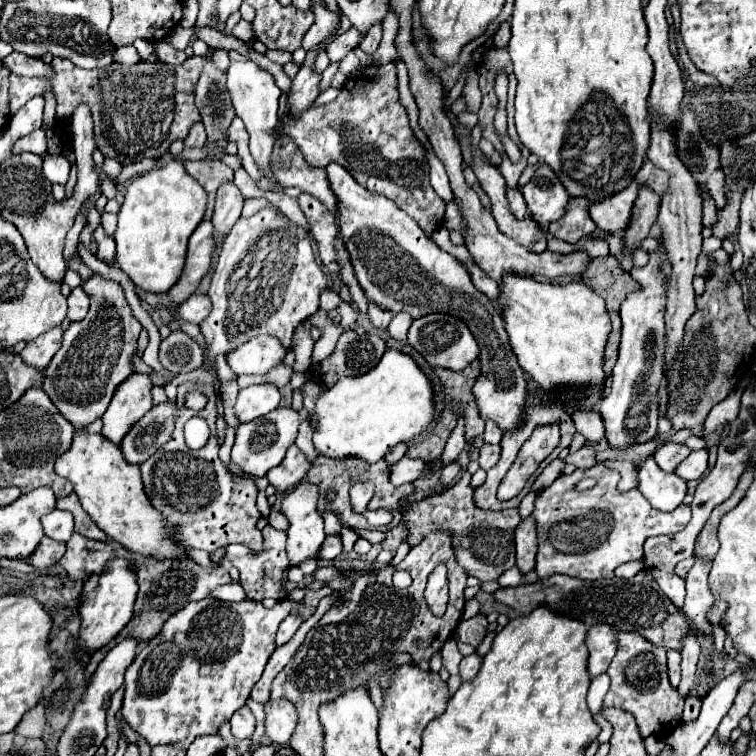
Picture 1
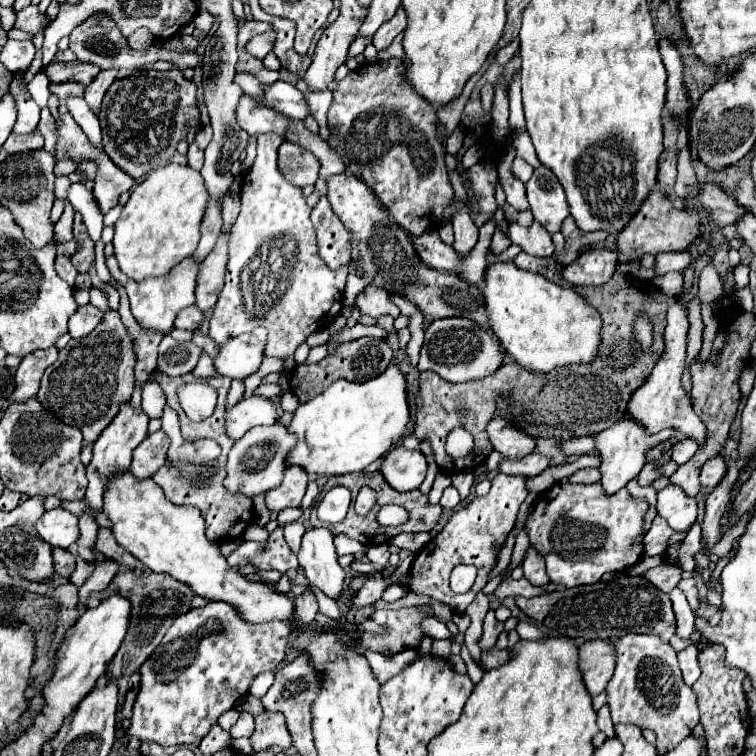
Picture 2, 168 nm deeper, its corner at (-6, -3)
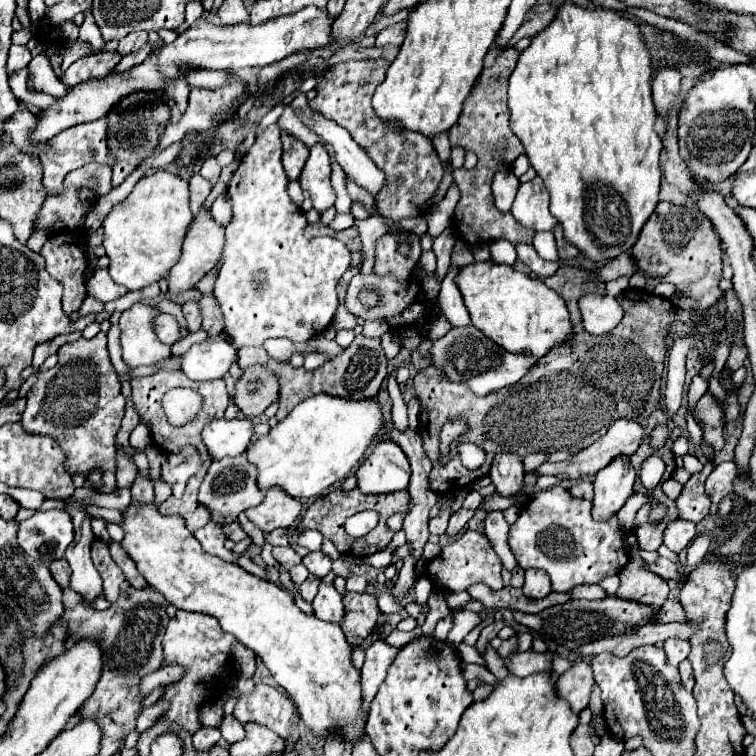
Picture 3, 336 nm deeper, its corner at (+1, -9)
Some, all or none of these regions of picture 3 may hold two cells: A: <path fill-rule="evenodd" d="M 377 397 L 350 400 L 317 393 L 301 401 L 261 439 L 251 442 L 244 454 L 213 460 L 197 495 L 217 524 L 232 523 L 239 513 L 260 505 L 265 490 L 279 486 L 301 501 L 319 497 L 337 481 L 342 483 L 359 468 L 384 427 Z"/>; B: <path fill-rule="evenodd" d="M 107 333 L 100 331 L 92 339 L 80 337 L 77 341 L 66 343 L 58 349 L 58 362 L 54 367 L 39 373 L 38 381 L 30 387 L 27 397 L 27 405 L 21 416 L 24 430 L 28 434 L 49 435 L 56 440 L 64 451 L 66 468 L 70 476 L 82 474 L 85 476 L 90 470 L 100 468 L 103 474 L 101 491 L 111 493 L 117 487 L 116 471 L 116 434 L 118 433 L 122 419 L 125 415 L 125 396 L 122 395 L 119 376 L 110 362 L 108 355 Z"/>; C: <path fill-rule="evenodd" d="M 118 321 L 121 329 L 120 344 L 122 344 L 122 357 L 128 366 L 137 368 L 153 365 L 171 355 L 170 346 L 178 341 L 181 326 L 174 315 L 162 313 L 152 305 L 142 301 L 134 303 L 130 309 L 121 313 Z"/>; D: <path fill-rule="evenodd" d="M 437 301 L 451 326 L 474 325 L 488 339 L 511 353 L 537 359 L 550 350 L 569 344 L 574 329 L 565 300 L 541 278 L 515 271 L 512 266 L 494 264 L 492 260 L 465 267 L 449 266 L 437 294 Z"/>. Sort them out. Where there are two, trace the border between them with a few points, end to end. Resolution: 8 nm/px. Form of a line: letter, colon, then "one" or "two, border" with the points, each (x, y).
A: two, border (246, 452), (247, 459), (256, 468), (256, 484), (264, 490)
B: one
C: two, border (160, 314), (154, 319), (152, 324), (155, 335), (161, 342), (170, 345)
D: two, border (462, 267), (455, 277), (455, 282), (464, 300), (463, 305), (467, 310), (471, 323)

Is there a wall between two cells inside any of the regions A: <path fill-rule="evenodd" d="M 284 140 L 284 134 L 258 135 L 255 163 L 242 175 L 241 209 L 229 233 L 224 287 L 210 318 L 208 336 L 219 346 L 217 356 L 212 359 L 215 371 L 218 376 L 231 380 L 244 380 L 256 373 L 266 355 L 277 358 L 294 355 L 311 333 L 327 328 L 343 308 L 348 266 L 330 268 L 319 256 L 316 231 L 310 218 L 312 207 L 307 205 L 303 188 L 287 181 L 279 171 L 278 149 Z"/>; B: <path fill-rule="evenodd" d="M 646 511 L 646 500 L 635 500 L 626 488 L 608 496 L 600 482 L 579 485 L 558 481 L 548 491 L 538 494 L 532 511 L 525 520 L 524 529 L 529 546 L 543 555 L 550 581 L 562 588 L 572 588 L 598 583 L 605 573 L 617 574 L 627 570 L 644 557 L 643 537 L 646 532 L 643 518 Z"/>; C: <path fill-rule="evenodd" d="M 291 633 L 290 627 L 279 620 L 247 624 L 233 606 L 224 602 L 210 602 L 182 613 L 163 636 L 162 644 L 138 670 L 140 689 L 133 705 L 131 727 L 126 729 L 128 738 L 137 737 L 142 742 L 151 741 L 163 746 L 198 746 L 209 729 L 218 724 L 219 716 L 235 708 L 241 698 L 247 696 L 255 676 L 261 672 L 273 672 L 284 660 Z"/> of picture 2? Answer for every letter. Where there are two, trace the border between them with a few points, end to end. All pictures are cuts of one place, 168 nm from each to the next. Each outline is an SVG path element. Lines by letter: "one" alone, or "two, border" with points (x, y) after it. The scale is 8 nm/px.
A: two, border (218, 345), (233, 336), (262, 327), (266, 332), (264, 348), (266, 354)
B: one
C: one

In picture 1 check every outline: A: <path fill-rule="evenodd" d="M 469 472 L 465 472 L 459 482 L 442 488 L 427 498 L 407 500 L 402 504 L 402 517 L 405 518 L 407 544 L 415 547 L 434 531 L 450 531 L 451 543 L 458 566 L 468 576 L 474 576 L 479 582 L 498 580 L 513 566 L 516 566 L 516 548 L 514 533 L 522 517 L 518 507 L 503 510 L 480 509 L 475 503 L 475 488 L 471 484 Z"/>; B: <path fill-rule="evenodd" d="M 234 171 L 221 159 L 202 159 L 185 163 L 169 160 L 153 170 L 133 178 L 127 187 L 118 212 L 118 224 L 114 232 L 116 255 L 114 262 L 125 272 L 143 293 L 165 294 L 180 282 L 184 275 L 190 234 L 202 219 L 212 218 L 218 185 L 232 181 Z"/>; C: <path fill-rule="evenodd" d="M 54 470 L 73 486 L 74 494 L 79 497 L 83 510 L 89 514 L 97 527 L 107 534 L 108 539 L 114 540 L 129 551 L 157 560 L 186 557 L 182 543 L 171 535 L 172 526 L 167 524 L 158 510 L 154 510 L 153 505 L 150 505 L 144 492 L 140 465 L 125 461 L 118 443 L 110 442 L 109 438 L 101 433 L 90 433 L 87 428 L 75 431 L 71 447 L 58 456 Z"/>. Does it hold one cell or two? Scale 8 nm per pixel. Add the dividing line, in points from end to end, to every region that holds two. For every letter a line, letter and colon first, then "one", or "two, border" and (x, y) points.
A: one
B: two, border (185, 163), (185, 170), (206, 194), (204, 218)
C: one

